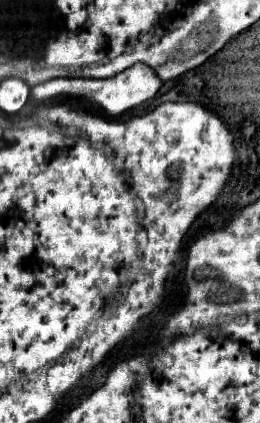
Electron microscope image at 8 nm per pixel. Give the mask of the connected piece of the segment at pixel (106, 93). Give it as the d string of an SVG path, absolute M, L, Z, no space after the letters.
M134 64L132 68L120 72L120 76L112 76L108 80L92 80L92 78L56 78L56 80L46 80L44 84L38 84L32 88L32 98L36 102L46 102L56 96L70 96L70 98L84 98L88 102L96 102L102 106L108 114L118 116L146 100L150 100L162 86L162 80L148 68L146 64Z

